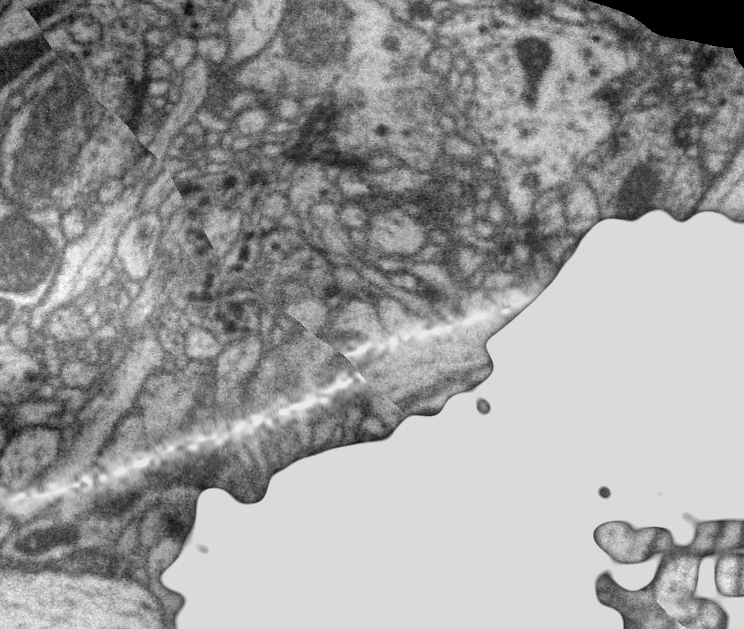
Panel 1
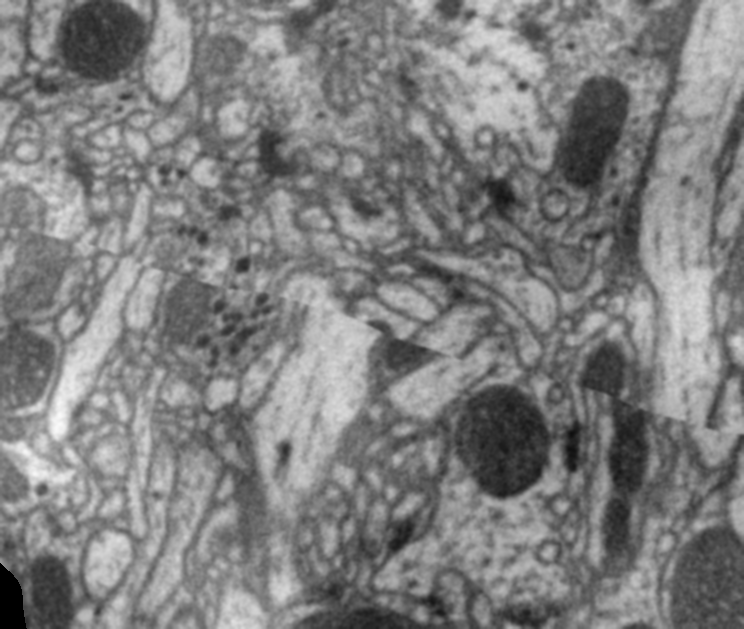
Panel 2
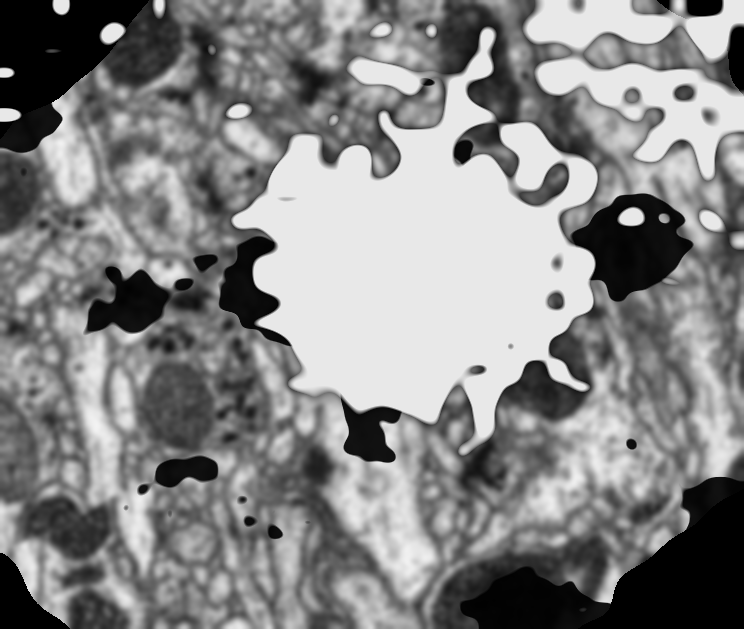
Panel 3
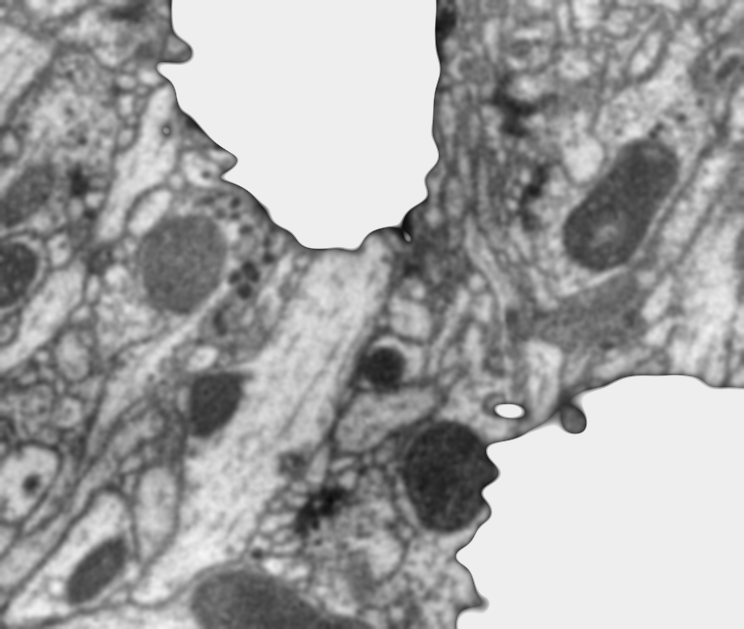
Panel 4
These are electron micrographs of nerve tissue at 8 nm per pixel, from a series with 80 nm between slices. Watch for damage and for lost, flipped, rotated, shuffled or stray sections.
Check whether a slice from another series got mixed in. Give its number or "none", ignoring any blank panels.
none

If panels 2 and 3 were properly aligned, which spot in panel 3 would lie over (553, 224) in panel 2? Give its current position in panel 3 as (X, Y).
(482, 143)

